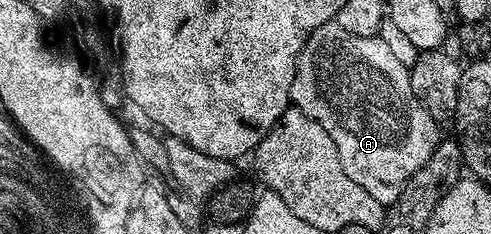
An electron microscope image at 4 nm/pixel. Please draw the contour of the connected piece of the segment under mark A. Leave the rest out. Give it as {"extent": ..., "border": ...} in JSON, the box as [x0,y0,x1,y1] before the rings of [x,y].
{"extent":[291,23,442,207],"border":[[[334,23],[315,29],[296,57],[291,104],[326,127],[326,135],[338,147],[338,159],[342,159],[346,175],[386,207],[394,204],[408,180],[434,155],[442,139],[441,126],[414,95],[408,70],[409,66],[398,63],[380,36],[350,35],[350,31],[342,31]]]}

